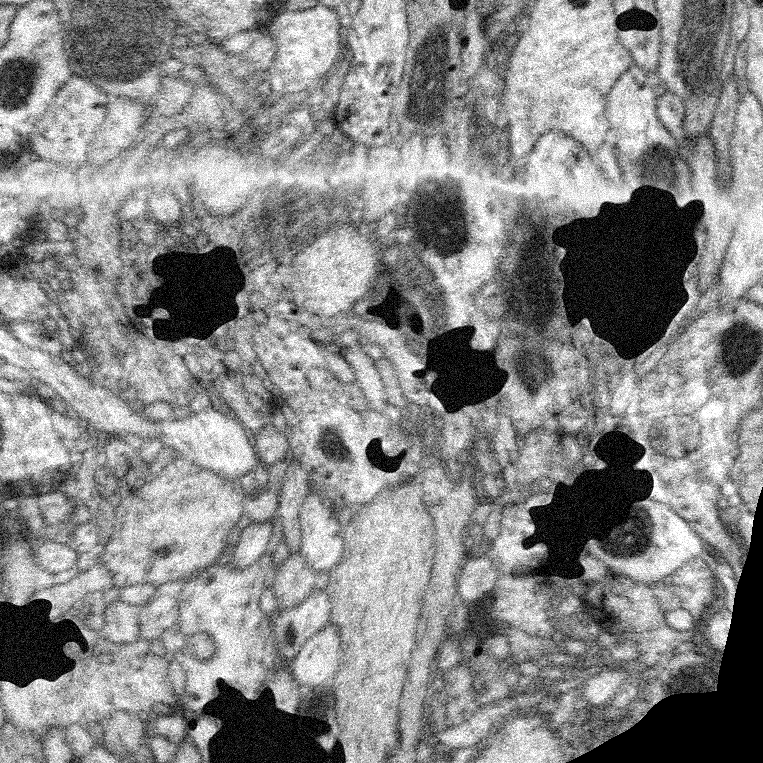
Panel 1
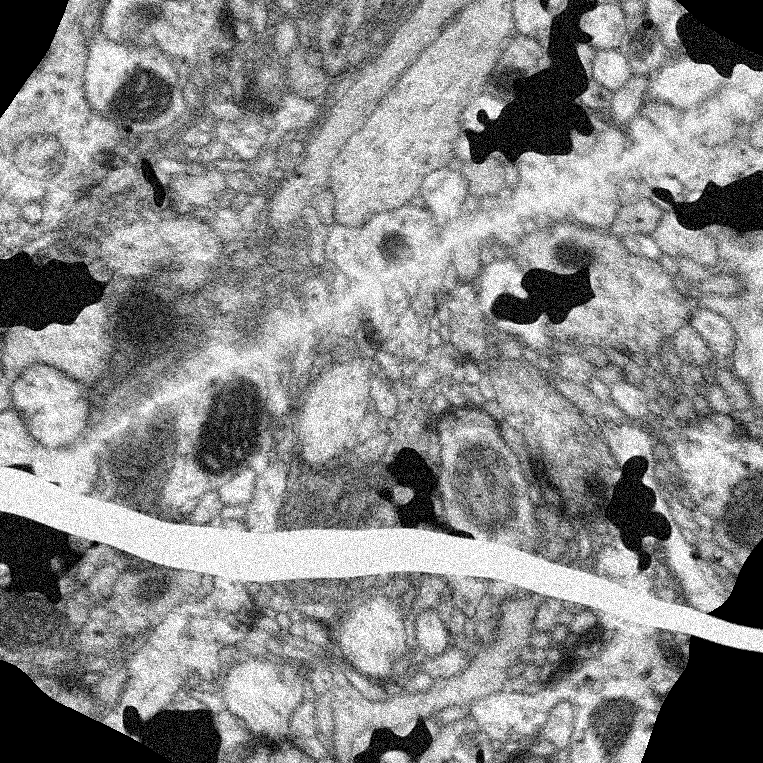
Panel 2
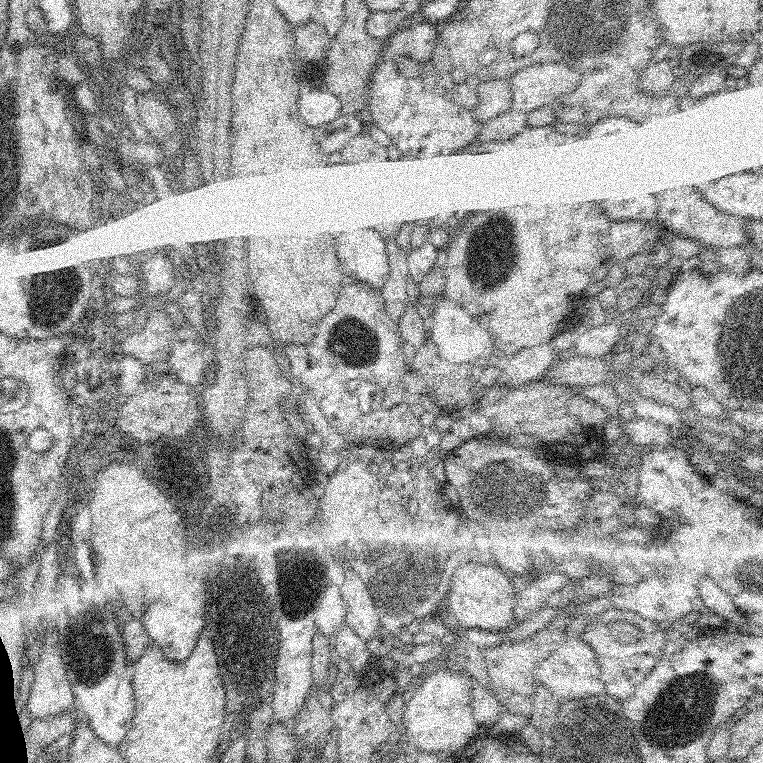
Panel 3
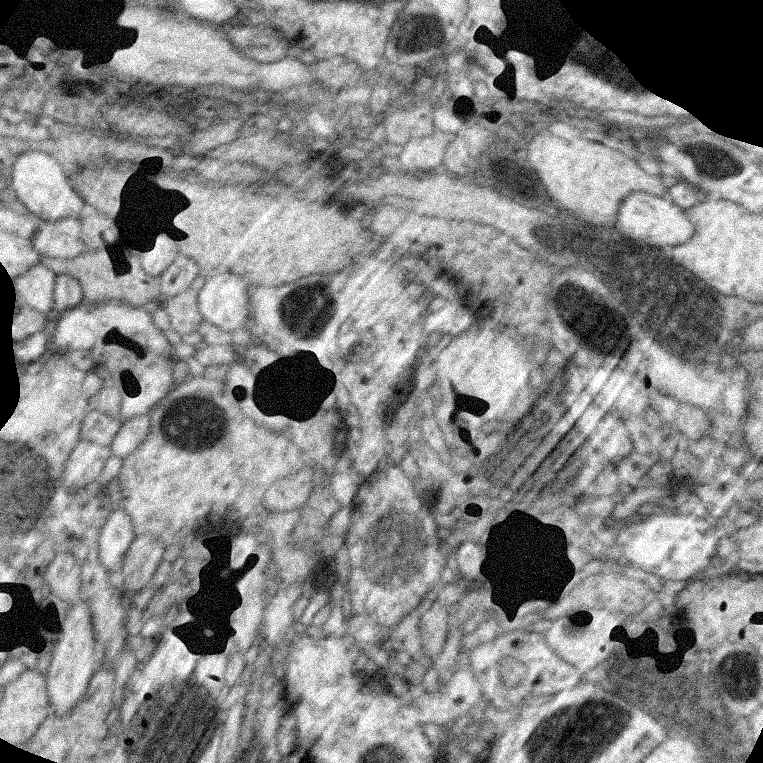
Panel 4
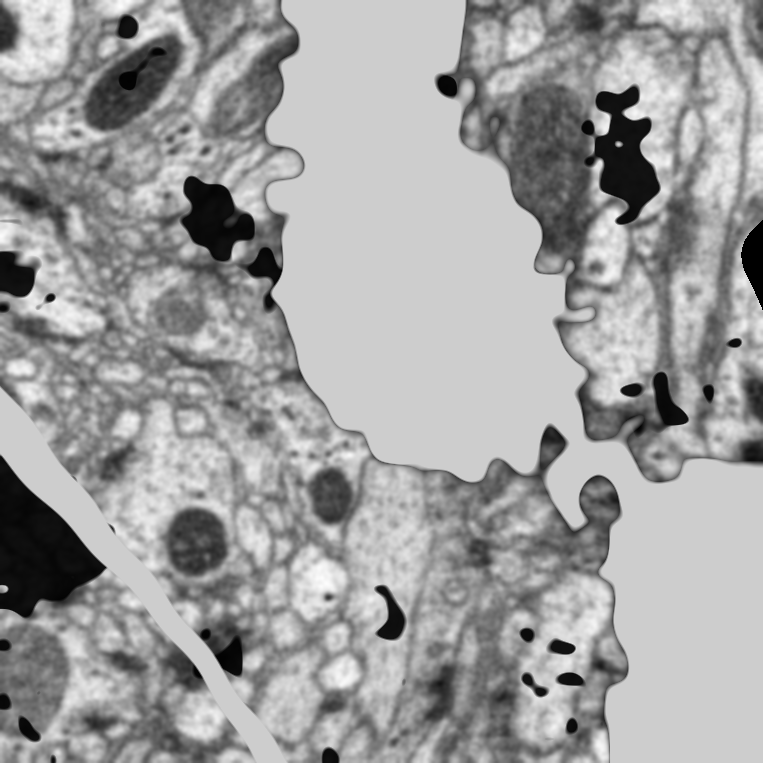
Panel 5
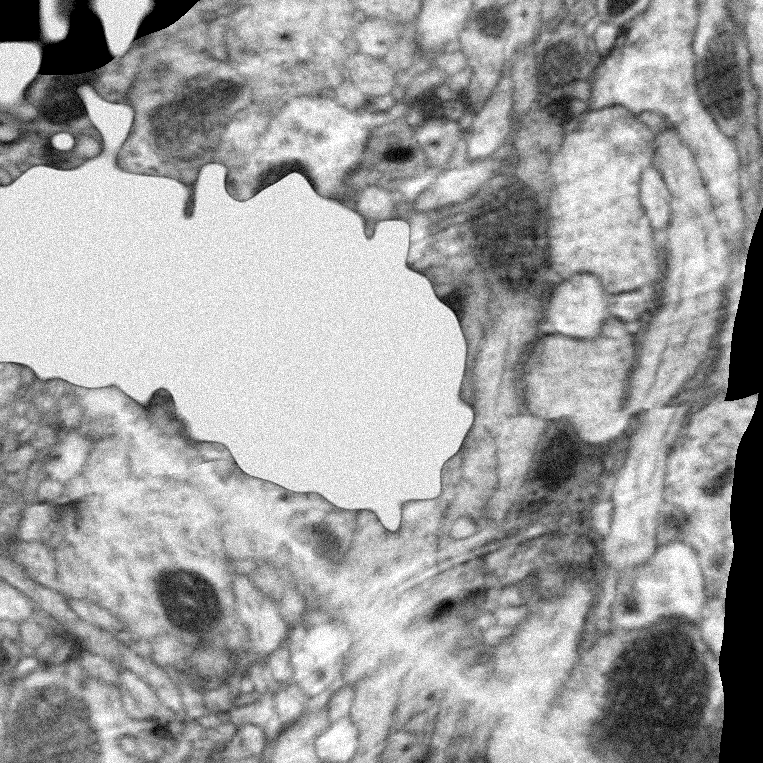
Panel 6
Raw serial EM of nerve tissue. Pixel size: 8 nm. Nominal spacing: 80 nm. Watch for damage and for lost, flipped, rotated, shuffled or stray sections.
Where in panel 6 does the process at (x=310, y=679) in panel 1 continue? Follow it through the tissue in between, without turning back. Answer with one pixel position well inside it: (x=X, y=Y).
(x=341, y=742)

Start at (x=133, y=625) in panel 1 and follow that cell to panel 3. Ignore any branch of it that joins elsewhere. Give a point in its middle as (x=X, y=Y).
(x=531, y=88)

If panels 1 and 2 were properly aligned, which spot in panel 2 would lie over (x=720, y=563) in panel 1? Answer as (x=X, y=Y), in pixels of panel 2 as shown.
(x=94, y=14)

